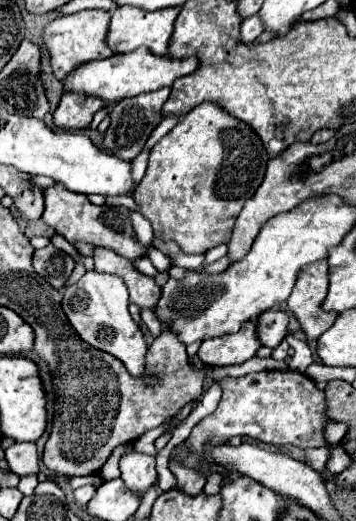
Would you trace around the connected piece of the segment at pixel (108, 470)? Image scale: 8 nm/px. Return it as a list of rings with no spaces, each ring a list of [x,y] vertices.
[[[125,443],[125,445],[115,447],[113,453],[111,453],[111,457],[105,461],[105,465],[103,465],[97,473],[99,473],[101,477],[105,477],[105,481],[119,477],[119,475],[121,475],[121,471],[119,471],[119,459],[121,459],[121,455],[125,455],[129,449],[133,449],[131,443]]]

